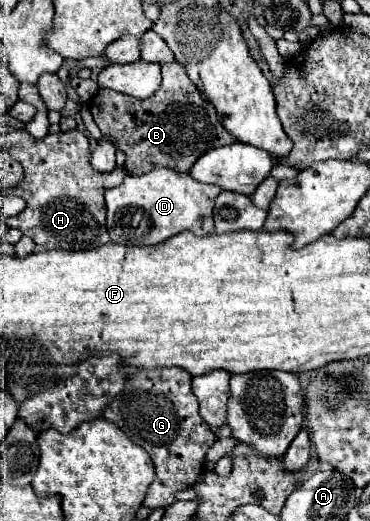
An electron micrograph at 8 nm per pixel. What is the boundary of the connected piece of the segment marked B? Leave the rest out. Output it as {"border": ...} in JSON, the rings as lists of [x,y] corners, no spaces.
{"border":[[[177,61],[163,63],[161,89],[149,99],[135,99],[113,89],[99,89],[89,101],[91,115],[105,137],[115,137],[117,149],[127,155],[125,171],[129,175],[143,175],[155,167],[167,167],[179,173],[187,173],[193,163],[209,149],[235,143],[217,111],[209,101],[201,97],[187,71]]]}

